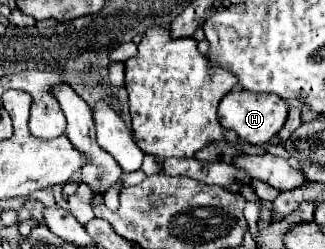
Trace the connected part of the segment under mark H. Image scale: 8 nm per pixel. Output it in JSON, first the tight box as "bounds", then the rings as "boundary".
{"bounds":[217,88,287,144],"boundary":[[[235,88],[221,100],[217,114],[221,126],[227,130],[235,130],[241,140],[251,144],[267,144],[273,136],[277,136],[277,132],[283,128],[287,120],[287,102],[275,94],[259,94]]]}

